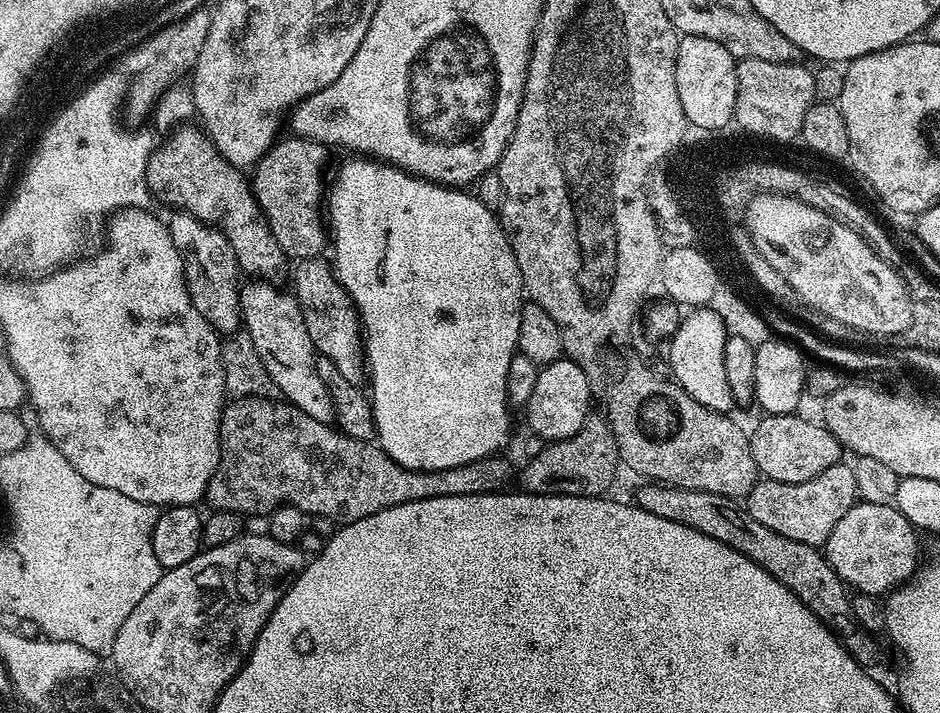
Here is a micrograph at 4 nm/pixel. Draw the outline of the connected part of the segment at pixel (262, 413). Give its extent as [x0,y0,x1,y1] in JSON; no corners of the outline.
[206,396,514,524]

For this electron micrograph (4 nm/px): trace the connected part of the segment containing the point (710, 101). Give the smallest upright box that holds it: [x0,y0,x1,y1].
[676,36,737,133]

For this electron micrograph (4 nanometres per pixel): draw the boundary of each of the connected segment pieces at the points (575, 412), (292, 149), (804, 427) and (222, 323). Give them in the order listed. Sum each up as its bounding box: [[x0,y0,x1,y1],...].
[[526,358,594,442],[250,135,329,262],[750,414,842,482],[166,211,242,334]]

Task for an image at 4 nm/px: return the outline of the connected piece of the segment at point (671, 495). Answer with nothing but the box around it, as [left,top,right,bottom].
[634,482,880,666]

